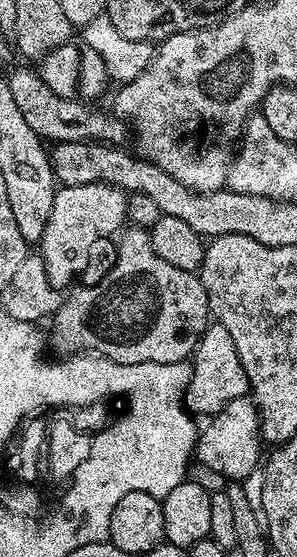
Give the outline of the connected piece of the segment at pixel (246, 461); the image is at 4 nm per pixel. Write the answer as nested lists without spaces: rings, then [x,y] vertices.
[[[251,395],[234,398],[221,412],[216,413],[203,425],[194,449],[195,463],[205,464],[212,472],[220,476],[229,476],[232,482],[247,481],[247,476],[261,463],[260,413],[256,410],[256,401]]]

